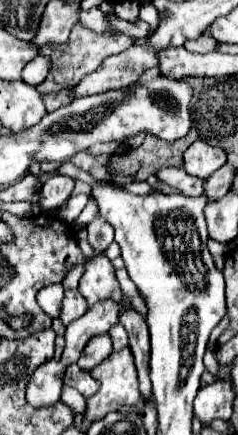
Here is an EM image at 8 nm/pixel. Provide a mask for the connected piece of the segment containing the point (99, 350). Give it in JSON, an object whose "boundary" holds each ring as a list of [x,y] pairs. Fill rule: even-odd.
{"boundary":[[[99,335],[99,337],[91,339],[91,343],[87,343],[87,347],[83,349],[83,355],[79,357],[77,365],[83,371],[91,371],[95,365],[105,361],[109,355],[111,355],[111,337]]]}

